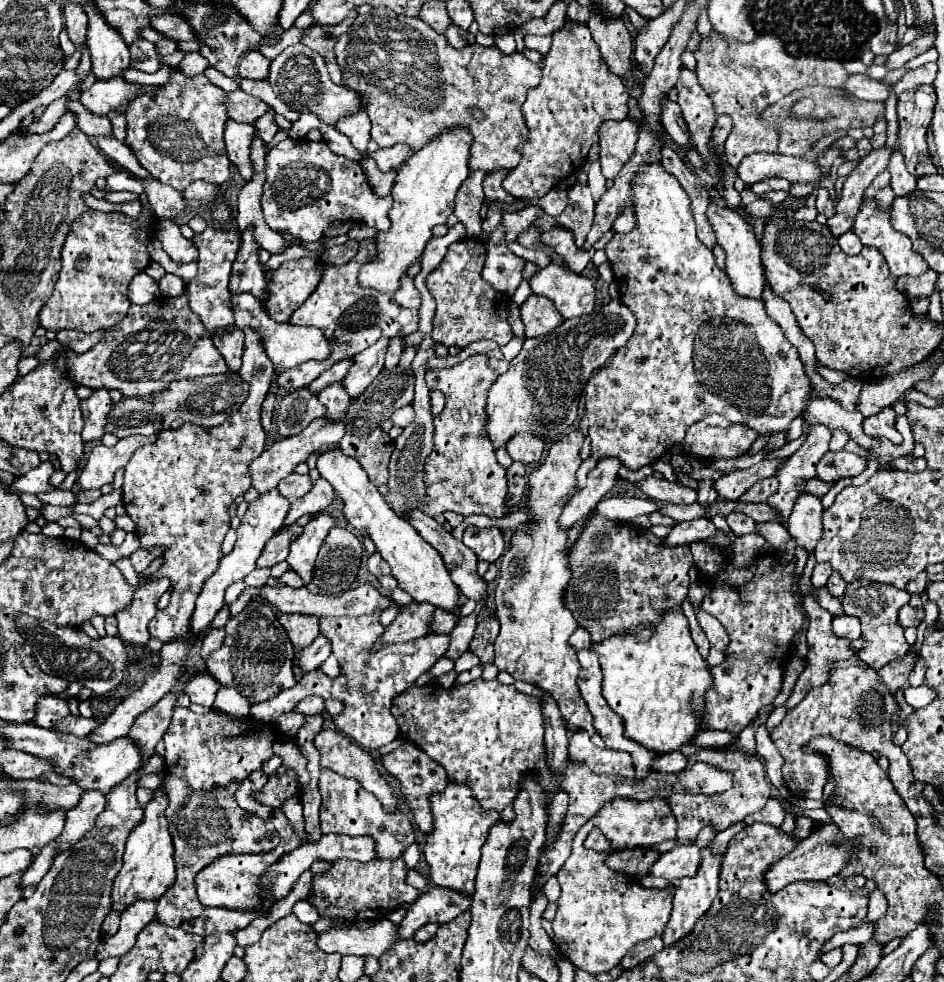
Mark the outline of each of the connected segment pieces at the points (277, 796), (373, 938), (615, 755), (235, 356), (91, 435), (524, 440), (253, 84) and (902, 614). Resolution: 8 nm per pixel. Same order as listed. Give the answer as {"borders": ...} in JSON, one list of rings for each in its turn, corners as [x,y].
{"borders":[[[[281,766],[273,776],[269,776],[269,782],[261,792],[257,792],[257,800],[265,806],[281,806],[289,796],[299,792],[297,774],[285,766]]],[[[381,918],[373,922],[367,930],[359,930],[357,926],[345,930],[327,930],[319,934],[319,948],[323,952],[339,952],[339,954],[355,954],[355,956],[375,956],[387,954],[397,942],[399,924],[389,918]]],[[[585,730],[573,732],[569,740],[569,758],[595,770],[595,774],[617,774],[623,778],[635,778],[631,754],[597,748]]],[[[233,328],[229,334],[215,334],[213,344],[227,360],[227,366],[231,372],[237,372],[241,368],[241,356],[243,356],[243,332],[239,328]]],[[[95,390],[91,398],[81,402],[83,410],[83,442],[95,442],[105,436],[105,426],[109,418],[109,410],[113,408],[113,402],[109,398],[107,390]]],[[[515,434],[507,442],[507,450],[513,460],[519,460],[523,464],[533,464],[539,462],[543,456],[543,440],[533,434]]],[[[242,79],[240,82],[240,88],[245,93],[263,100],[271,106],[277,114],[285,116],[287,120],[291,120],[293,123],[298,120],[301,115],[300,112],[292,110],[277,98],[267,80],[256,81],[251,79]]],[[[909,604],[899,610],[899,622],[901,622],[903,628],[917,626],[917,624],[921,622],[921,618],[923,618],[923,610],[915,610],[915,608],[911,608]]]]}

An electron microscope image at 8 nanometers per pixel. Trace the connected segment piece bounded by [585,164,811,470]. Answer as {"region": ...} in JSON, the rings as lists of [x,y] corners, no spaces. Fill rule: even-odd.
{"region":[[[661,164],[641,166],[633,178],[633,196],[637,226],[629,234],[615,234],[605,246],[605,254],[613,268],[621,300],[635,312],[637,326],[629,342],[585,385],[591,436],[591,456],[587,460],[615,456],[631,470],[653,464],[673,444],[683,440],[693,422],[699,422],[711,412],[731,422],[745,422],[757,430],[759,438],[787,432],[791,422],[803,416],[811,390],[797,348],[785,338],[781,326],[767,316],[761,300],[743,298],[731,290],[731,282],[717,266],[715,254],[695,236],[689,198],[677,178],[667,174]]]}

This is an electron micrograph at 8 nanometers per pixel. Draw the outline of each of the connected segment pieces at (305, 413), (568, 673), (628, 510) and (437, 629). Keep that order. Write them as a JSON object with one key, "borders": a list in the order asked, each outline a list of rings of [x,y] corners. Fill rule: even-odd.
{"borders":[[[[303,386],[285,394],[275,414],[275,426],[279,432],[277,438],[287,438],[299,434],[313,418],[323,416],[325,406],[321,406],[319,398],[309,394],[309,388]]],[[[573,426],[571,432],[567,432],[561,440],[551,444],[551,448],[545,454],[545,460],[539,462],[539,466],[535,466],[535,470],[529,474],[529,494],[527,494],[527,504],[525,504],[525,510],[529,512],[529,520],[519,524],[517,532],[511,536],[509,548],[501,556],[501,570],[499,570],[499,578],[495,586],[495,606],[497,606],[495,610],[501,622],[501,632],[495,640],[493,664],[498,670],[507,670],[515,680],[537,684],[539,688],[551,692],[567,724],[585,728],[587,732],[595,734],[593,716],[589,714],[585,700],[577,687],[579,674],[577,652],[569,644],[569,636],[577,630],[577,620],[565,608],[565,586],[569,586],[571,576],[573,576],[573,570],[569,566],[569,548],[571,548],[567,540],[569,530],[561,530],[561,526],[557,526],[557,518],[561,516],[561,510],[565,508],[567,500],[577,488],[575,472],[583,462],[579,456],[581,444],[583,444],[583,432],[579,426]]],[[[613,496],[613,498],[603,498],[597,504],[597,514],[615,520],[615,522],[629,522],[635,516],[641,514],[651,514],[659,510],[659,504],[655,504],[649,498],[633,498],[633,496]]],[[[435,608],[433,622],[429,624],[429,630],[433,634],[449,634],[457,624],[459,624],[459,616],[457,614],[451,614],[451,612],[445,612],[441,608]]]]}

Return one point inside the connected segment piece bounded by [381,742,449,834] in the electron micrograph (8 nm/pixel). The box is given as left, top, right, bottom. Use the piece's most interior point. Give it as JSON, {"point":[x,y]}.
{"point":[419,776]}

